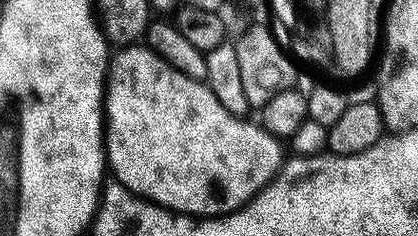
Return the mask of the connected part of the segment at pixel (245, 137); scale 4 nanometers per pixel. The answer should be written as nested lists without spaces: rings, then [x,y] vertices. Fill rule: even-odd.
[[[118,47],[112,53],[105,77],[105,155],[112,175],[117,175],[116,183],[138,198],[194,218],[225,216],[243,207],[281,171],[287,156],[281,149],[282,141],[260,123],[252,124],[251,119],[228,112],[207,83],[179,74],[152,48],[139,47]]]

